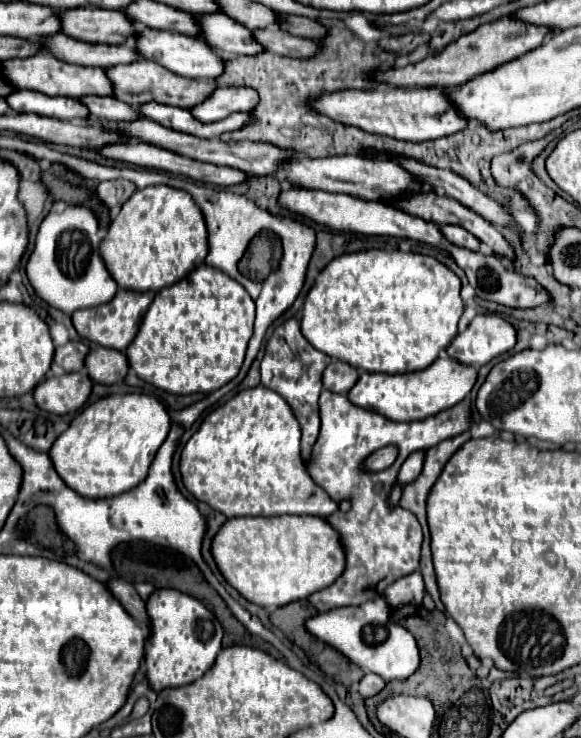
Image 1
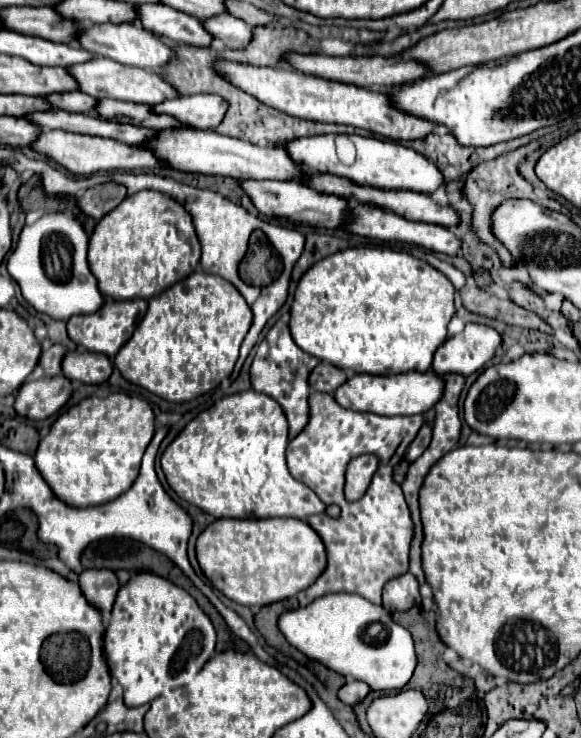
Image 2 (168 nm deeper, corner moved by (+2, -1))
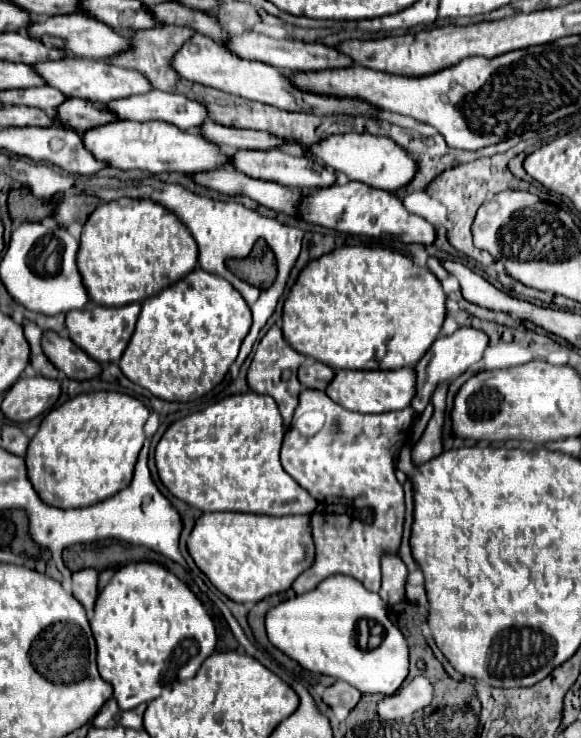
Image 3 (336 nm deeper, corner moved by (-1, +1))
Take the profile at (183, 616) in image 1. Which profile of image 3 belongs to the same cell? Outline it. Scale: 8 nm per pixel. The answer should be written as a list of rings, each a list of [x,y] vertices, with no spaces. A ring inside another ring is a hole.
[[[129,562],[113,574],[111,582],[99,592],[99,600],[95,600],[91,630],[97,642],[99,674],[113,686],[121,710],[131,710],[141,702],[155,700],[161,688],[175,680],[193,678],[217,644],[215,624],[197,596],[177,576],[153,562]]]

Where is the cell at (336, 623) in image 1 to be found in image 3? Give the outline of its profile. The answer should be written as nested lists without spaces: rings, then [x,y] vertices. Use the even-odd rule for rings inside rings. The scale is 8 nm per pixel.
[[[329,576],[327,580],[323,580],[323,584],[319,584],[319,588],[281,602],[267,612],[265,628],[269,642],[277,650],[299,662],[305,670],[343,680],[355,686],[361,694],[389,696],[397,692],[409,672],[407,642],[401,630],[387,618],[387,605],[379,598],[379,594],[367,592],[367,588],[363,588],[363,584],[359,584],[359,580],[355,580],[353,576]]]

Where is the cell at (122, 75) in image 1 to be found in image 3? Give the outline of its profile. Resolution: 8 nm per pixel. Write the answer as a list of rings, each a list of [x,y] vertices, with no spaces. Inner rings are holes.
[[[67,56],[55,62],[41,62],[31,66],[39,76],[43,76],[45,84],[63,92],[65,98],[81,98],[81,100],[91,100],[93,104],[107,104],[109,100],[115,98],[125,98],[133,94],[143,94],[151,90],[151,84],[141,72],[119,68],[113,64],[105,64],[103,60],[83,60],[75,56]]]

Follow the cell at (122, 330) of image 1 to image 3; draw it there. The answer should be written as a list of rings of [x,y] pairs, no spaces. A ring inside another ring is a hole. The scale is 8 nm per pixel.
[[[89,304],[83,310],[71,310],[65,320],[65,328],[69,332],[69,338],[87,352],[97,362],[119,362],[127,342],[133,336],[137,316],[141,312],[141,304],[127,304],[121,308],[105,308],[97,304]]]

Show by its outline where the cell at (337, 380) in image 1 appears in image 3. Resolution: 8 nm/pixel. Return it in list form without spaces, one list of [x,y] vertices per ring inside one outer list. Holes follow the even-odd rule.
[[[307,362],[297,370],[297,378],[305,388],[315,388],[315,390],[325,390],[327,384],[333,380],[335,372],[321,362]]]

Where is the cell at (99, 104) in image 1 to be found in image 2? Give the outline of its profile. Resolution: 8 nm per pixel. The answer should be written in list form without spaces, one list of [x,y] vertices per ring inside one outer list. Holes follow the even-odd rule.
[[[64,92],[64,94],[50,94],[46,100],[60,110],[68,112],[82,112],[82,114],[94,114],[96,112],[96,98],[88,98],[88,94],[76,92]]]

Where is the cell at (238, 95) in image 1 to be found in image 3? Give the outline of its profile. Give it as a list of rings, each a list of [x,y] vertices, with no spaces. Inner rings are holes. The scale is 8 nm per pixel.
[[[151,90],[139,96],[129,96],[123,100],[111,100],[105,106],[119,118],[149,122],[149,120],[163,120],[167,124],[175,124],[185,132],[199,130],[199,124],[205,122],[207,110],[203,104],[189,100],[183,94]]]

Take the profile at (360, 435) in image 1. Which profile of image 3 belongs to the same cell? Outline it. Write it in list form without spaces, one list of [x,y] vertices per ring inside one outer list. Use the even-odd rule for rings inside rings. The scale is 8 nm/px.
[[[305,388],[299,396],[295,416],[301,416],[307,410],[321,410],[327,420],[315,436],[303,436],[295,428],[289,428],[285,432],[281,448],[283,468],[315,500],[328,504],[355,502],[357,510],[373,510],[373,522],[363,524],[359,518],[353,516],[313,514],[311,532],[315,540],[315,564],[307,568],[307,572],[299,574],[293,590],[297,594],[303,594],[313,590],[327,576],[347,574],[357,578],[367,590],[379,592],[381,556],[385,552],[397,554],[405,518],[403,488],[395,478],[395,456],[417,414],[413,412],[413,408],[382,414],[349,412],[343,406],[335,404],[325,392]],[[315,516],[323,516],[323,520],[315,524]]]

